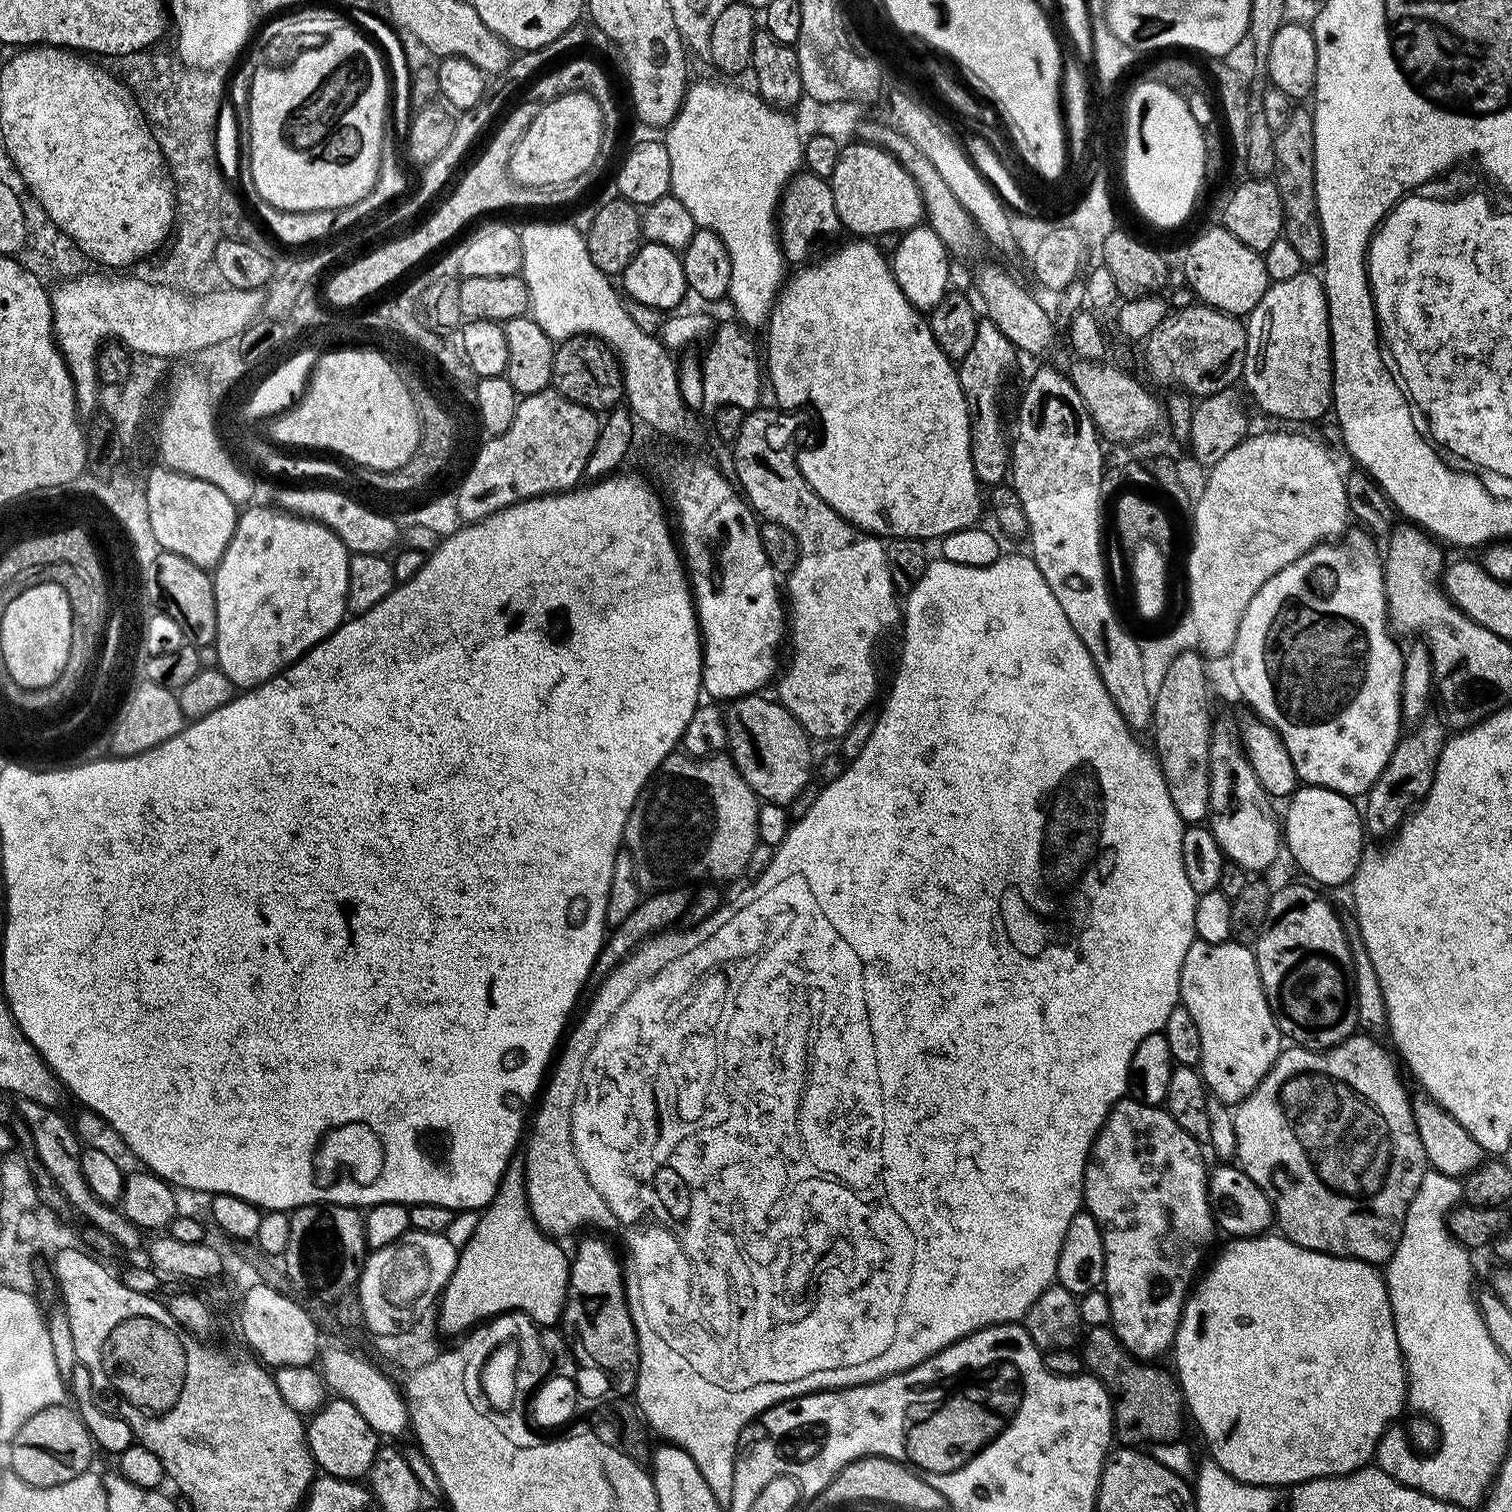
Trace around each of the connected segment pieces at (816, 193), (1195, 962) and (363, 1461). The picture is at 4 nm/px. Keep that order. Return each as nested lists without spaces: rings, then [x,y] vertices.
[[[807,170],[796,173],[784,188],[777,215],[777,233],[785,261],[791,265],[807,263],[819,246],[838,237],[843,230],[837,206],[834,204],[831,183],[825,177]]]
[[[1199,938],[1193,940],[1182,962],[1179,998],[1182,1007],[1190,1010],[1202,1037],[1202,1058],[1198,1071],[1208,1085],[1209,1093],[1229,1106],[1239,1104],[1254,1091],[1282,1051],[1280,1028],[1272,1016],[1272,1007],[1268,1004],[1256,969],[1256,953],[1249,945],[1247,948],[1236,943],[1211,944]]]
[[[332,1398],[325,1403],[319,1412],[315,1413],[307,1421],[306,1439],[308,1448],[312,1451],[312,1458],[317,1469],[329,1472],[332,1476],[337,1476],[340,1482],[356,1482],[359,1478],[367,1477],[368,1471],[372,1469],[372,1463],[376,1457],[378,1447],[378,1437],[376,1432],[354,1410],[354,1406],[349,1400]]]

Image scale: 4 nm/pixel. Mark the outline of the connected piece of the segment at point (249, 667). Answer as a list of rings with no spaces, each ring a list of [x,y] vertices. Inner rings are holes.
[[[245,507],[239,513],[236,529],[226,546],[226,554],[220,560],[214,574],[214,587],[216,589],[216,643],[214,651],[216,651],[217,658],[220,659],[218,661],[219,669],[240,690],[252,690],[261,684],[269,683],[272,677],[281,675],[285,668],[295,664],[315,644],[321,644],[323,640],[329,639],[337,631],[335,630],[336,625],[339,624],[340,626],[345,619],[348,606],[348,557],[350,552],[343,539],[337,533],[335,536],[328,529],[327,523],[317,522],[312,518],[301,518],[299,515],[289,514],[284,510],[275,512],[272,508],[256,507]]]

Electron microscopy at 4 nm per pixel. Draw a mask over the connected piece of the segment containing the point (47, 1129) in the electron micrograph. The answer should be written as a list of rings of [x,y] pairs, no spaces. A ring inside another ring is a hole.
[[[20,1098],[16,1105],[17,1113],[30,1126],[31,1136],[35,1142],[36,1156],[47,1168],[47,1172],[54,1182],[58,1183],[58,1188],[62,1190],[67,1198],[69,1207],[75,1210],[88,1222],[100,1231],[107,1232],[111,1236],[113,1243],[117,1247],[124,1247],[128,1250],[136,1249],[140,1244],[141,1231],[125,1218],[117,1207],[103,1204],[89,1188],[85,1176],[81,1170],[80,1151],[81,1143],[73,1125],[66,1122],[65,1118],[58,1114],[57,1109],[48,1108],[26,1098]]]

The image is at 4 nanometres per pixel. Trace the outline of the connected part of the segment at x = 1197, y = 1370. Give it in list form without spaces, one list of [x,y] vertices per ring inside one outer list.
[[[1272,1235],[1233,1239],[1232,1245],[1213,1262],[1212,1269],[1203,1273],[1204,1281],[1202,1276],[1193,1287],[1184,1304],[1184,1312],[1180,1315],[1180,1325],[1176,1331],[1174,1376],[1183,1403],[1192,1411],[1192,1416],[1208,1443],[1207,1455],[1235,1480],[1240,1480],[1243,1484],[1291,1486],[1303,1484],[1305,1480],[1347,1476],[1349,1472],[1365,1467],[1375,1457],[1381,1436],[1401,1415],[1406,1404],[1405,1360],[1395,1334],[1390,1298],[1384,1300],[1384,1295],[1388,1293],[1385,1277],[1364,1260],[1350,1260],[1346,1256],[1315,1252],[1292,1243],[1283,1235]]]

